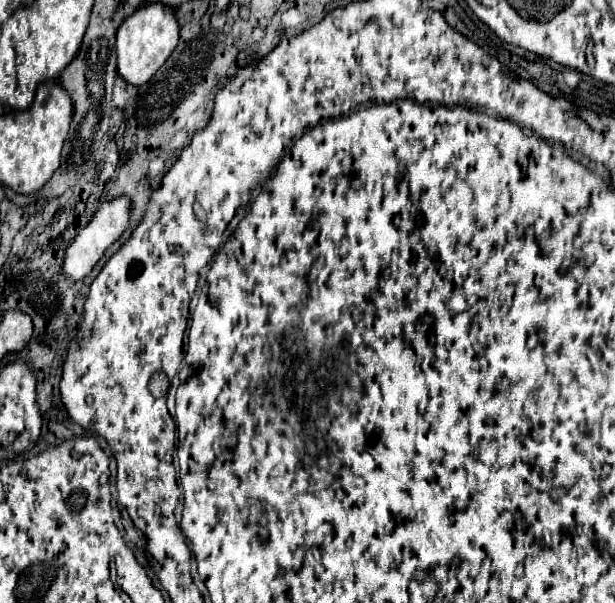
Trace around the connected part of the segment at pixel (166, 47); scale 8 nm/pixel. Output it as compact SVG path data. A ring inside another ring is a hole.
M147 3L127 17L117 31L117 71L131 85L147 83L169 59L179 43L179 25L173 7L165 3Z

